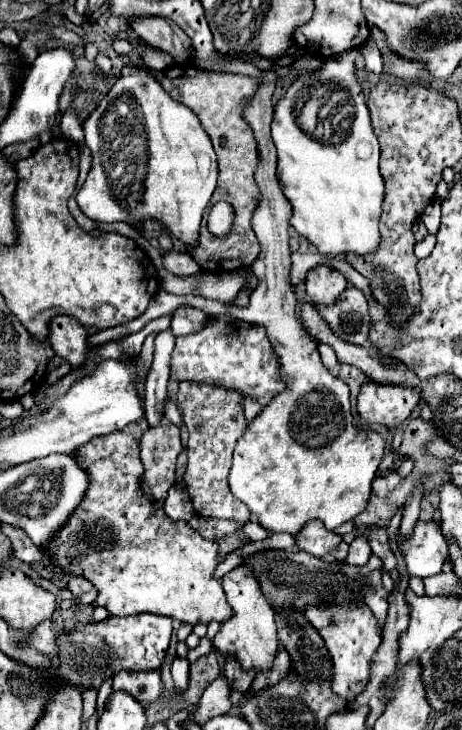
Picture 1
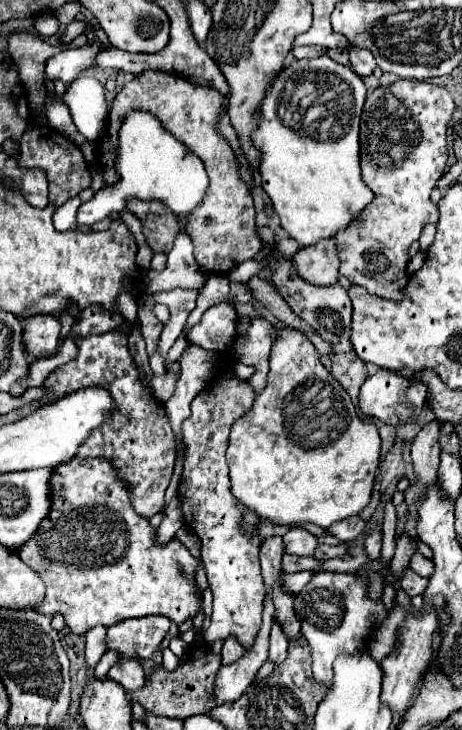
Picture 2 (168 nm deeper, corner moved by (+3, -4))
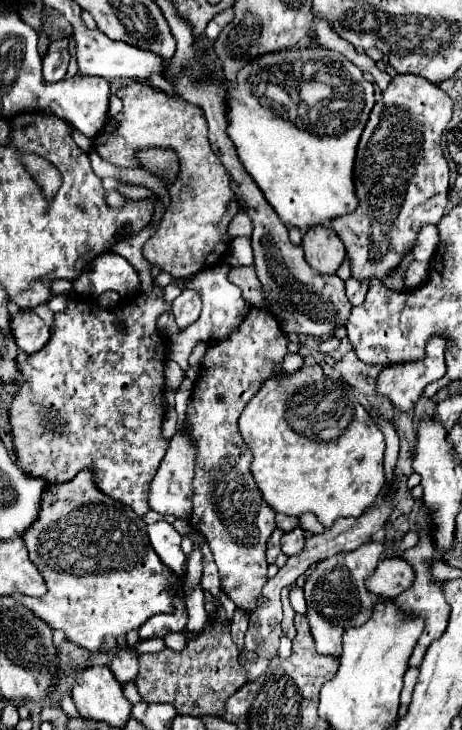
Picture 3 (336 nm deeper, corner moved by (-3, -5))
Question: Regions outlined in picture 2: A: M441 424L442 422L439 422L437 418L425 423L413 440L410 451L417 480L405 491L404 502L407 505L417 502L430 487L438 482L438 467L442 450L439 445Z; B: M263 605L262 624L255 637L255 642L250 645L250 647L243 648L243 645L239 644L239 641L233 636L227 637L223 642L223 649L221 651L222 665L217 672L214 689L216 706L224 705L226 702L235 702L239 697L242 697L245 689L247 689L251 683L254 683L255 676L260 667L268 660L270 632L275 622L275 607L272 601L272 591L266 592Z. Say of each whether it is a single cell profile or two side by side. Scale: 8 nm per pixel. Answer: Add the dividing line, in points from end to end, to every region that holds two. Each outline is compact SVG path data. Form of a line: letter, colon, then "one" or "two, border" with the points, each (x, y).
A: one
B: two, border (244, 648), (242, 655), (237, 660), (222, 664)

